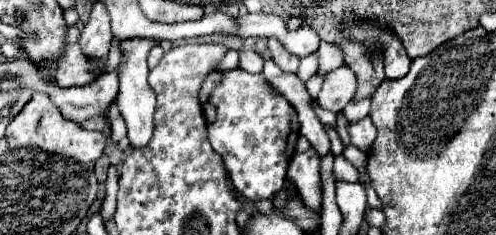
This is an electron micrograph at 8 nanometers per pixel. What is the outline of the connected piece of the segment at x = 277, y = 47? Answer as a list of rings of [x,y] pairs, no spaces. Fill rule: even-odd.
[[[269,37],[267,47],[269,47],[269,53],[271,53],[273,61],[275,61],[283,71],[297,71],[297,67],[299,67],[299,57],[291,55],[291,53],[281,45],[279,39]]]

